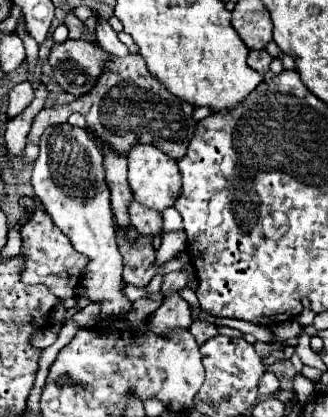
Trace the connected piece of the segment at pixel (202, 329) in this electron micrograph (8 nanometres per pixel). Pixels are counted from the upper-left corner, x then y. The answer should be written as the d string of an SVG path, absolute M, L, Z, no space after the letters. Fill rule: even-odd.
M192 320L190 324L190 334L196 338L198 344L204 344L208 338L216 336L216 326L210 324L210 322L204 322L204 320Z

